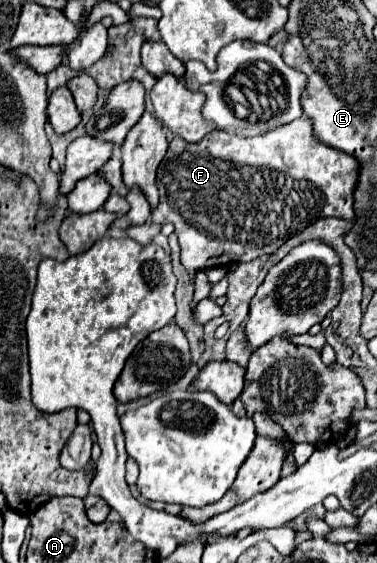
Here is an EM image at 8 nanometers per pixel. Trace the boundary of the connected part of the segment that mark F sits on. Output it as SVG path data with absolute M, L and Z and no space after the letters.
M307 116L263 136L239 138L215 130L199 144L175 138L165 156L165 184L159 188L163 200L159 200L159 212L153 212L151 220L175 224L181 264L189 280L195 282L195 272L199 270L273 254L291 236L319 218L335 216L353 222L357 218L353 194L359 170L357 158L313 136L313 124Z

